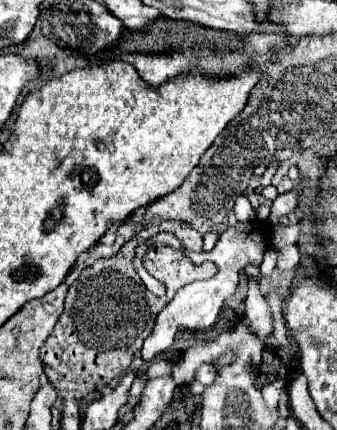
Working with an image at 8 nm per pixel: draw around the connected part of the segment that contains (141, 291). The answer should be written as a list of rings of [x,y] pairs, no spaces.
[[[167,220],[157,226],[149,226],[133,236],[115,256],[97,260],[89,268],[89,278],[81,274],[67,292],[65,312],[55,324],[51,336],[45,340],[39,356],[43,360],[43,370],[51,384],[61,392],[63,398],[79,402],[91,394],[97,386],[109,384],[113,378],[123,374],[135,352],[141,350],[143,340],[151,334],[157,314],[169,302],[169,296],[157,298],[139,280],[131,258],[135,248],[149,240],[155,232],[173,232],[183,240],[183,246],[203,246],[203,236],[189,222]]]

